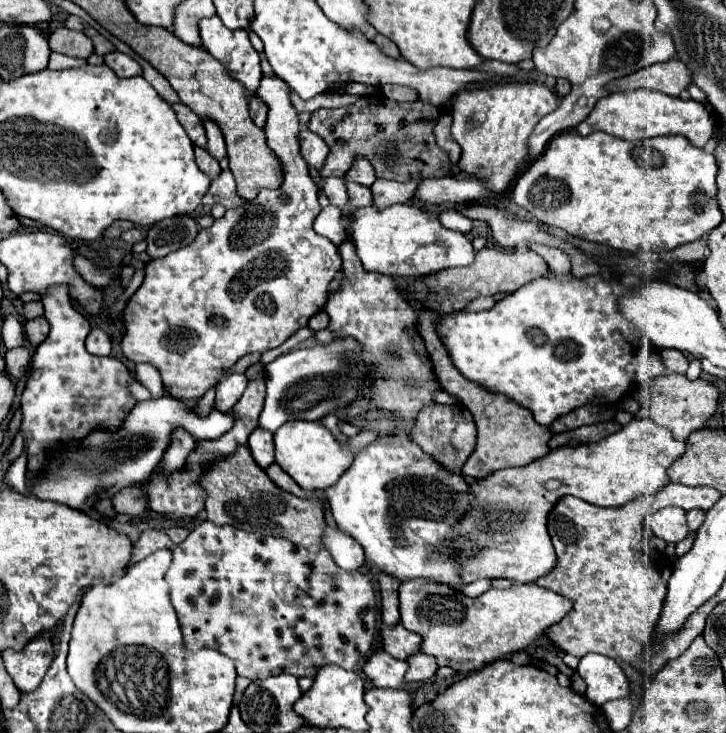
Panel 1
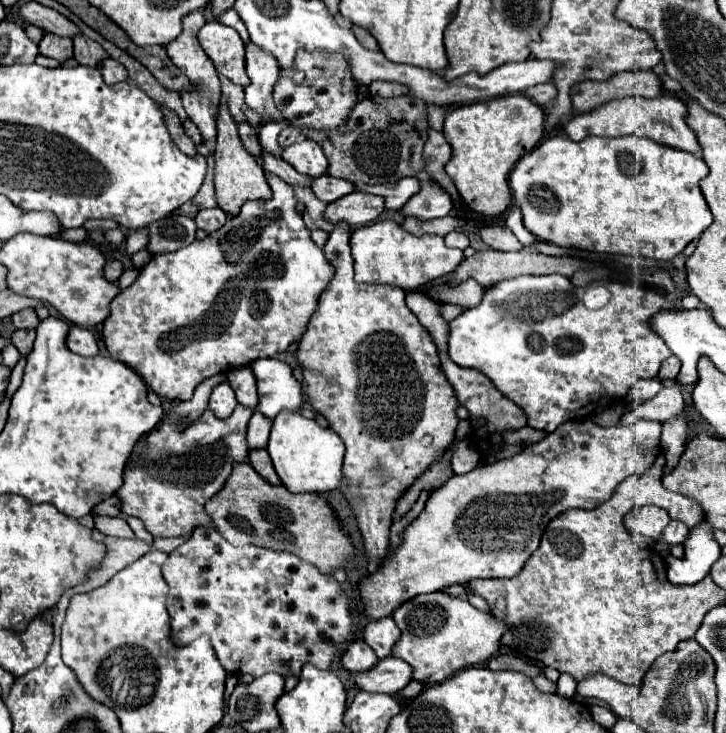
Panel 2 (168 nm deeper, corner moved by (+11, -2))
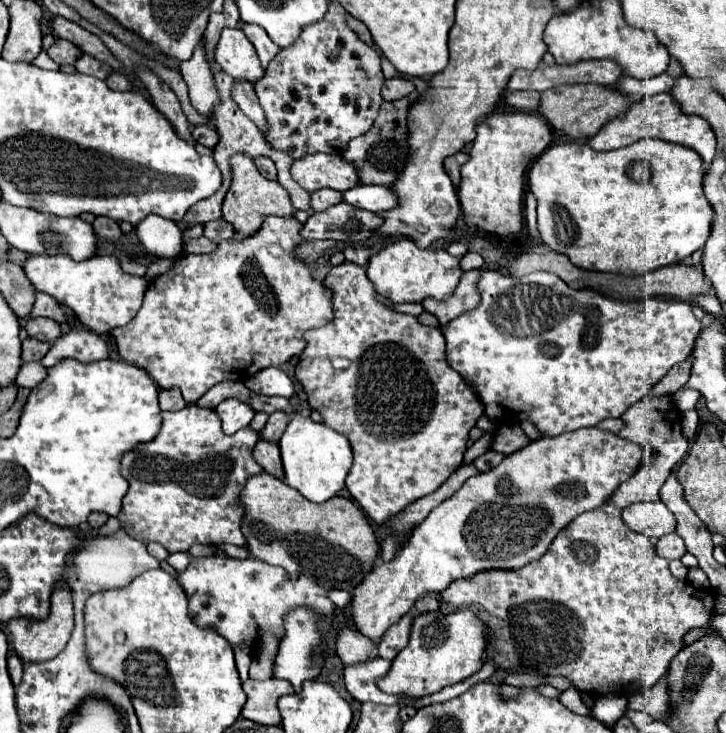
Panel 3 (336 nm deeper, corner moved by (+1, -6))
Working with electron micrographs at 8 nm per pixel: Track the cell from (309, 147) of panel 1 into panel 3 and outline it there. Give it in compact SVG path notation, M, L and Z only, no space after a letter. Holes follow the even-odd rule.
M307 154L295 160L291 166L291 176L309 192L315 192L319 188L345 192L357 184L355 168L343 162L341 156L333 154Z

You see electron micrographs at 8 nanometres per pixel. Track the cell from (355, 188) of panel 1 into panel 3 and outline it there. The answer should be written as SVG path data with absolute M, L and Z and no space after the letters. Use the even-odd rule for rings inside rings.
M345 260L329 270L325 284L333 292L335 318L323 328L305 334L307 346L299 356L295 376L307 392L309 406L323 416L323 424L335 432L343 432L351 442L353 466L347 476L349 494L377 526L385 526L391 516L435 492L461 466L469 430L483 416L485 406L449 366L441 330L425 326L417 316L395 312L391 306L379 302L379 294L371 286L363 266Z

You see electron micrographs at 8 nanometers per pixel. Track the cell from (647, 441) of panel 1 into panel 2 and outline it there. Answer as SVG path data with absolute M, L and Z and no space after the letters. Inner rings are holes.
M573 420L573 422L561 424L555 432L547 434L541 442L523 448L519 454L515 454L515 456L511 456L507 460L477 466L475 470L471 470L467 474L461 474L461 476L453 474L445 484L441 484L437 490L433 490L433 494L429 496L423 512L411 524L407 524L407 528L403 530L403 536L401 536L401 544L393 552L389 552L385 556L385 562L381 566L377 566L377 570L373 574L369 574L367 578L363 578L359 582L359 596L361 596L361 602L365 606L365 614L371 620L381 620L385 616L391 616L397 606L401 606L403 602L407 602L409 598L415 598L419 594L431 594L431 592L443 590L443 588L447 588L451 584L467 584L473 578L513 578L513 576L517 576L521 572L521 568L525 566L525 562L529 560L529 556L537 550L541 534L543 534L543 530L547 528L547 524L551 522L553 516L559 516L561 512L565 512L569 508L597 508L601 502L609 500L619 482L623 482L631 474L641 474L641 472L645 472L647 468L653 466L653 462L655 462L655 458L659 454L659 436L661 436L661 424L653 422L653 420L637 420L633 426L617 424L617 426L611 426L611 428L597 426L591 420Z

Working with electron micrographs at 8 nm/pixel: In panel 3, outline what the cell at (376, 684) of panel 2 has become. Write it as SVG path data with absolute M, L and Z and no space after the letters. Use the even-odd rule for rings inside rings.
M375 658L375 662L365 662L363 666L347 666L345 668L345 674L343 674L345 676L345 686L351 692L351 696L355 700L359 700L359 702L375 702L375 704L385 704L385 706L399 704L399 700L401 700L399 694L385 694L377 686L377 680L383 678L389 668L391 668L391 662L389 660L383 660L383 658Z

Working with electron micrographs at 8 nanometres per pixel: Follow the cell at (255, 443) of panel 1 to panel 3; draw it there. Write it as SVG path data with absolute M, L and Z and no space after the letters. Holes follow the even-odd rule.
M275 412L275 414L269 416L269 420L267 420L265 428L259 432L259 436L261 436L263 440L269 440L269 442L279 442L285 426L287 426L287 414Z

